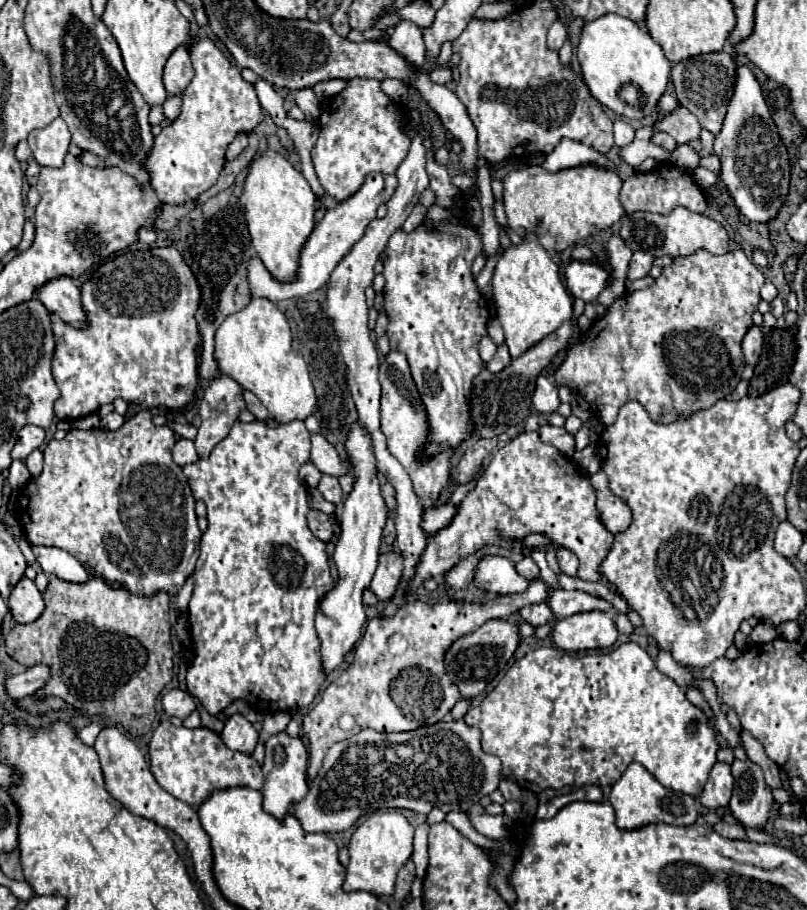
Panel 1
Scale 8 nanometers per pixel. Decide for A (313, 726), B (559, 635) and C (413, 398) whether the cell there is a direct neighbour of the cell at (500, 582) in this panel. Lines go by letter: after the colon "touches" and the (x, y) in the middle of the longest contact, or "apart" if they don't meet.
A: touches (514, 593)
B: apart
C: apart

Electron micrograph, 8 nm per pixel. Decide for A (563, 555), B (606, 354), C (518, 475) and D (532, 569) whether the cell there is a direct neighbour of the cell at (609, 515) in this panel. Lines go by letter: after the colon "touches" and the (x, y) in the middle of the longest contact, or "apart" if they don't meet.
A: apart
B: apart
C: touches (597, 508)
D: apart

